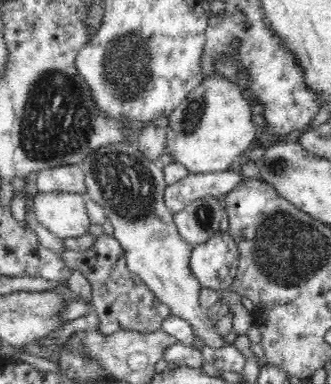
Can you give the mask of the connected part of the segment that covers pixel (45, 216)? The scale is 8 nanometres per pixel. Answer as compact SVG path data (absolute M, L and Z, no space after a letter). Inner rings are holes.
M32 192L29 207L38 223L60 238L84 235L91 225L86 197L79 193Z

